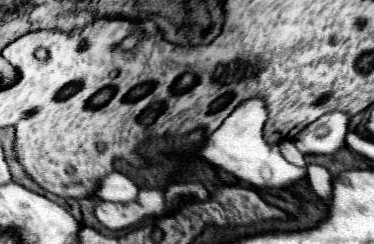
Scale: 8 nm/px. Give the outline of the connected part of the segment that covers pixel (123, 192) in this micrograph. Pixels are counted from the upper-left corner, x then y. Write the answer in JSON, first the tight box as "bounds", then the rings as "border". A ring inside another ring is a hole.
{"bounds":[93,173,139,203],"border":[[[109,173],[99,181],[97,191],[93,193],[93,197],[101,199],[101,201],[113,201],[113,203],[129,203],[135,201],[139,195],[139,187],[125,177],[123,173]]]}

